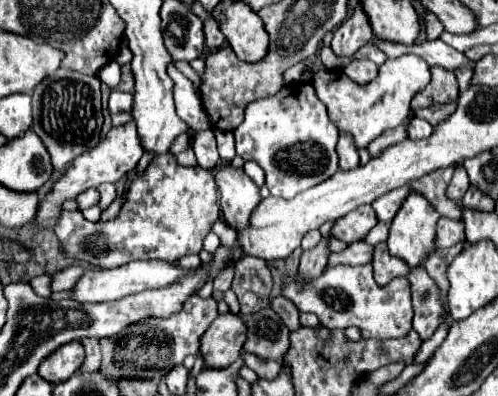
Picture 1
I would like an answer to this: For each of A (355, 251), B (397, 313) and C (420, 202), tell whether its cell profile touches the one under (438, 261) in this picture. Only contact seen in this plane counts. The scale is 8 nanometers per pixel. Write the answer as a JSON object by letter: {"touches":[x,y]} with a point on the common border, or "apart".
{"A":"apart","B":"apart","C":{"touches":[427,256]}}

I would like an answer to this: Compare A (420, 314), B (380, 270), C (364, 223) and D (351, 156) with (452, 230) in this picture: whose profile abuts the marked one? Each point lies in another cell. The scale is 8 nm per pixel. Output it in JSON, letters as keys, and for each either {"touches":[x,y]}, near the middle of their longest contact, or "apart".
{"A":"apart","B":"apart","C":"apart","D":"apart"}

